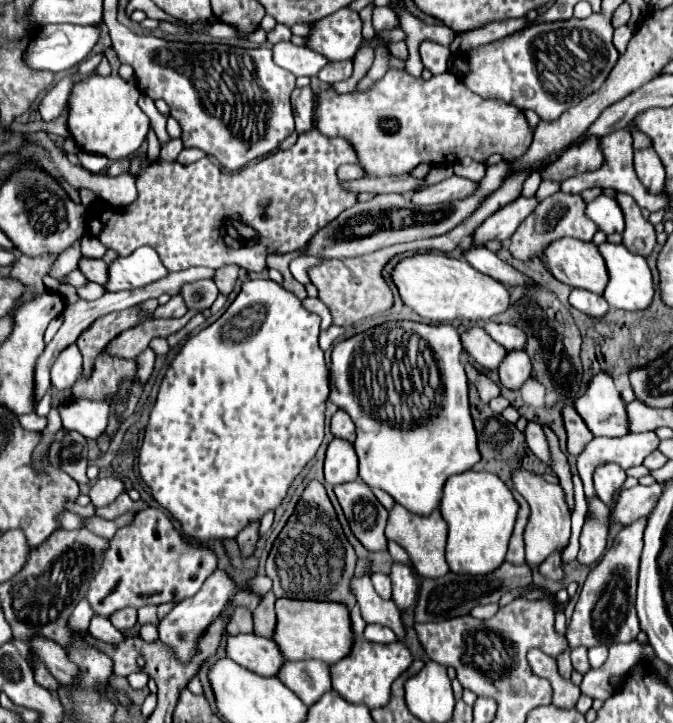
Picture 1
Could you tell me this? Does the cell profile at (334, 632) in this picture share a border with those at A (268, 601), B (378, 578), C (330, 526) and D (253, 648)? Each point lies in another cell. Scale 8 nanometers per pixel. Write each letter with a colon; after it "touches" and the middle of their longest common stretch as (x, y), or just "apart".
A: touches (275, 618)
B: apart
C: touches (315, 600)
D: touches (278, 648)

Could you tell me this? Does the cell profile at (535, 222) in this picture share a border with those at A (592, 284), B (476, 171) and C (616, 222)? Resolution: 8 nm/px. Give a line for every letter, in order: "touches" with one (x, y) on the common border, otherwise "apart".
A: touches (564, 237)
B: apart
C: touches (588, 217)

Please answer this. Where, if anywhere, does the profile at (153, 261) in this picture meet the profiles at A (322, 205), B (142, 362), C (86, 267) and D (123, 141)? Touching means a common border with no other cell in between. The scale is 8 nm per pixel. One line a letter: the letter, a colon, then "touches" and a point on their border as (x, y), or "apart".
A: touches (153, 249)
B: apart
C: touches (107, 274)
D: apart

